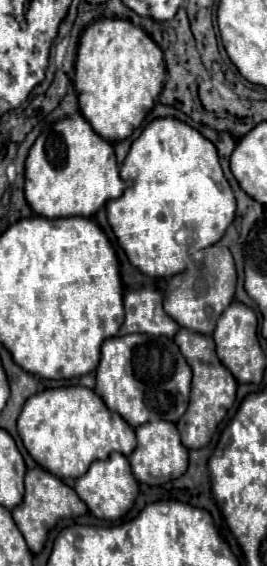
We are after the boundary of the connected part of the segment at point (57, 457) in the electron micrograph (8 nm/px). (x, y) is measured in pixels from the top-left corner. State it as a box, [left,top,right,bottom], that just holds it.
[18,386,136,478]

